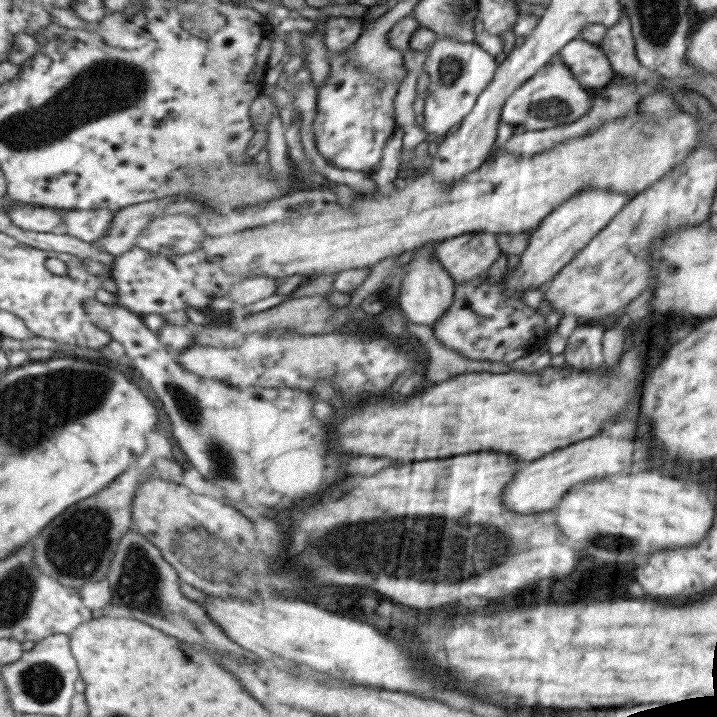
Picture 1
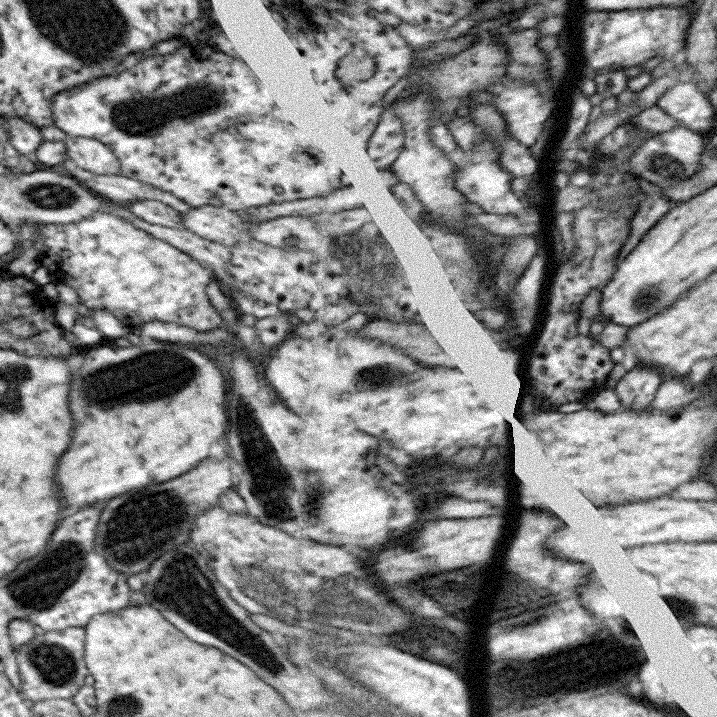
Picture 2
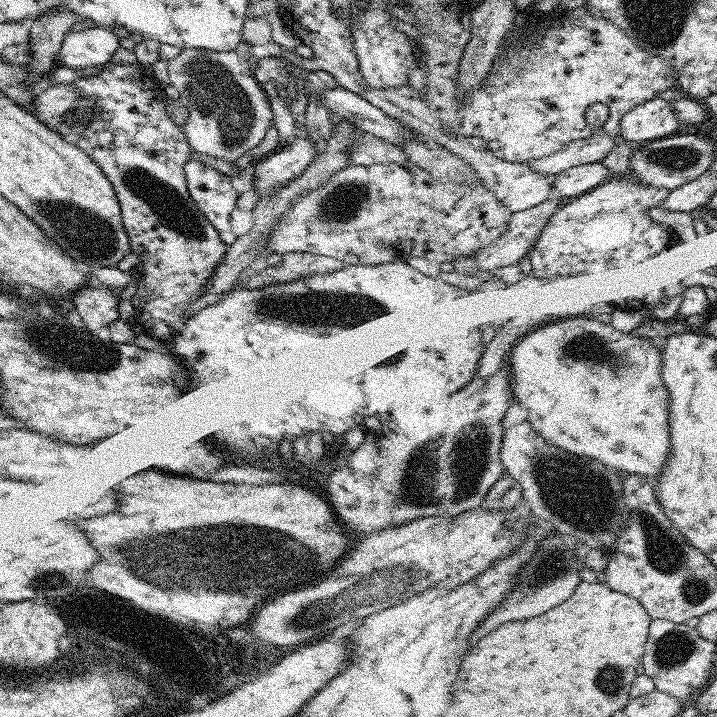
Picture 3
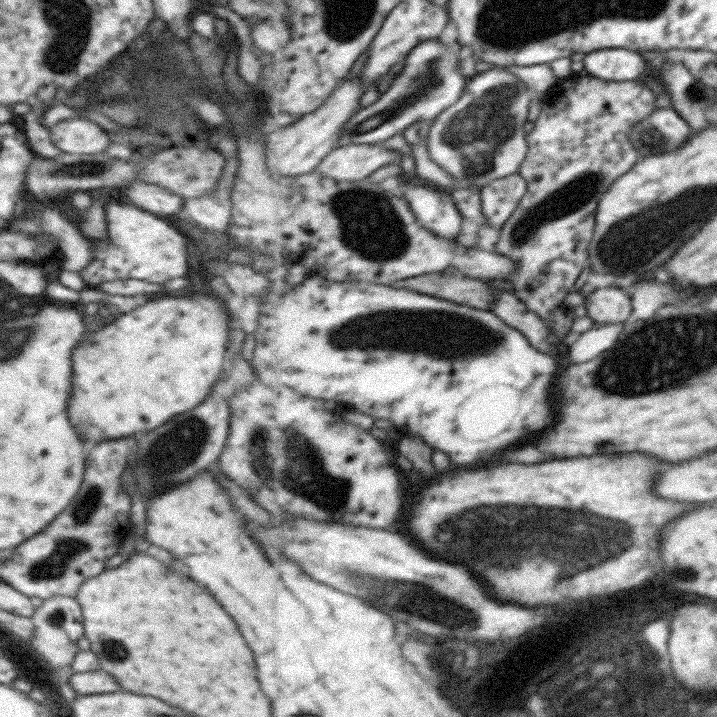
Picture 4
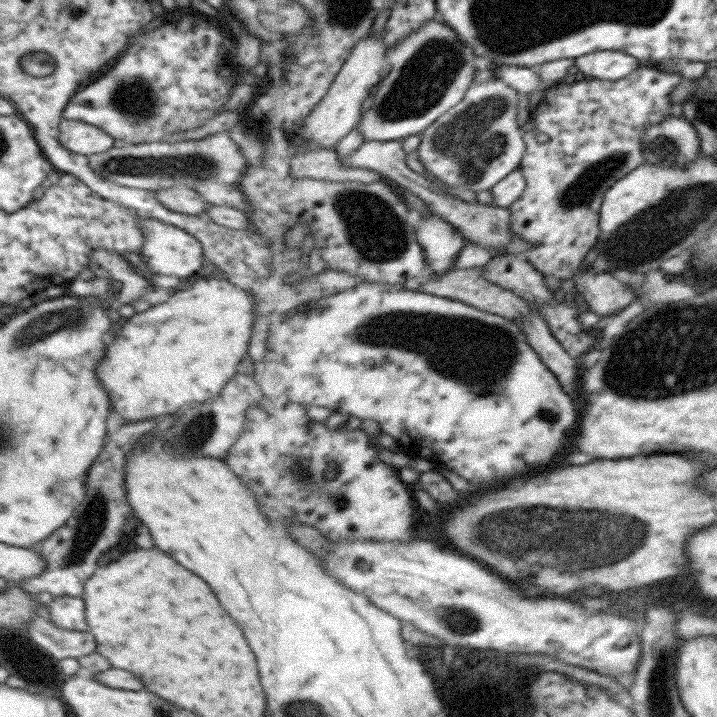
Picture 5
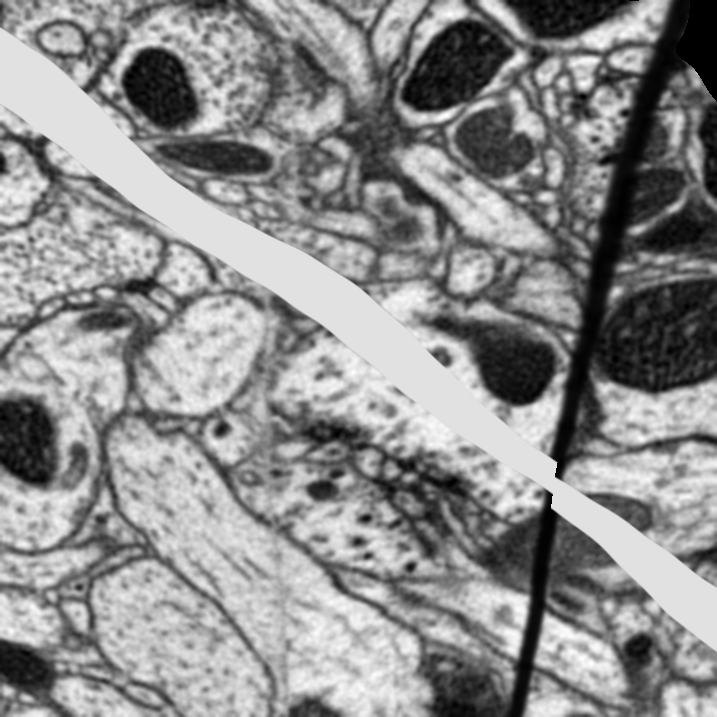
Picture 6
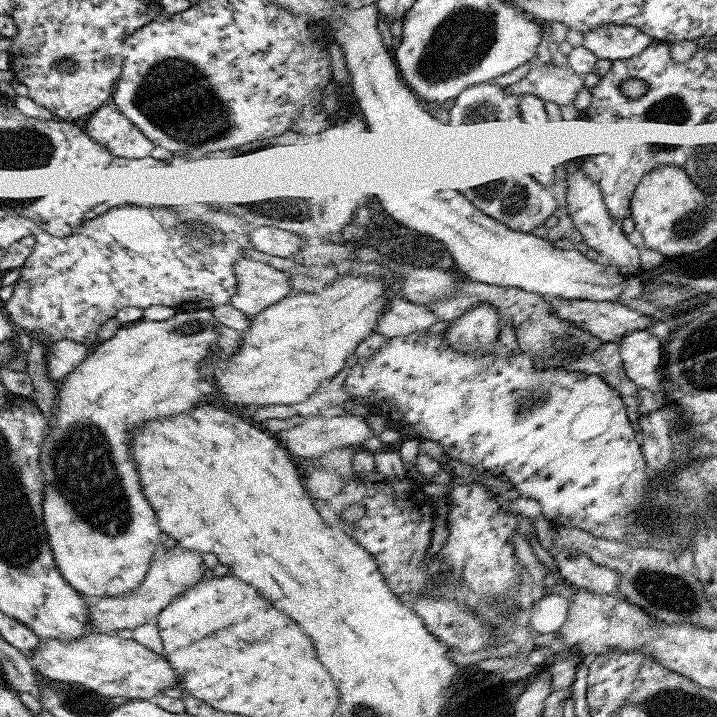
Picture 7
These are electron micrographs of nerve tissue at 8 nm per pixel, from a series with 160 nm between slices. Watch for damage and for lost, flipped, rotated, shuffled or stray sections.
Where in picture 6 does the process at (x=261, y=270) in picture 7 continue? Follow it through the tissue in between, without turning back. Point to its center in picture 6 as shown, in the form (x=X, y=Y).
(x=183, y=273)

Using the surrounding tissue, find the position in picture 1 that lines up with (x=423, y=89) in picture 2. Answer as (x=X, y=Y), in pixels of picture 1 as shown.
(x=281, y=74)

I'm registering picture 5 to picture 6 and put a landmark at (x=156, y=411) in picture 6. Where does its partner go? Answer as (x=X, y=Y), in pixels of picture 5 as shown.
(x=160, y=397)

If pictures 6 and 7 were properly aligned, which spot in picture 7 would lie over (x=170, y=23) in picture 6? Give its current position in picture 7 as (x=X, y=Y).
(x=179, y=34)

